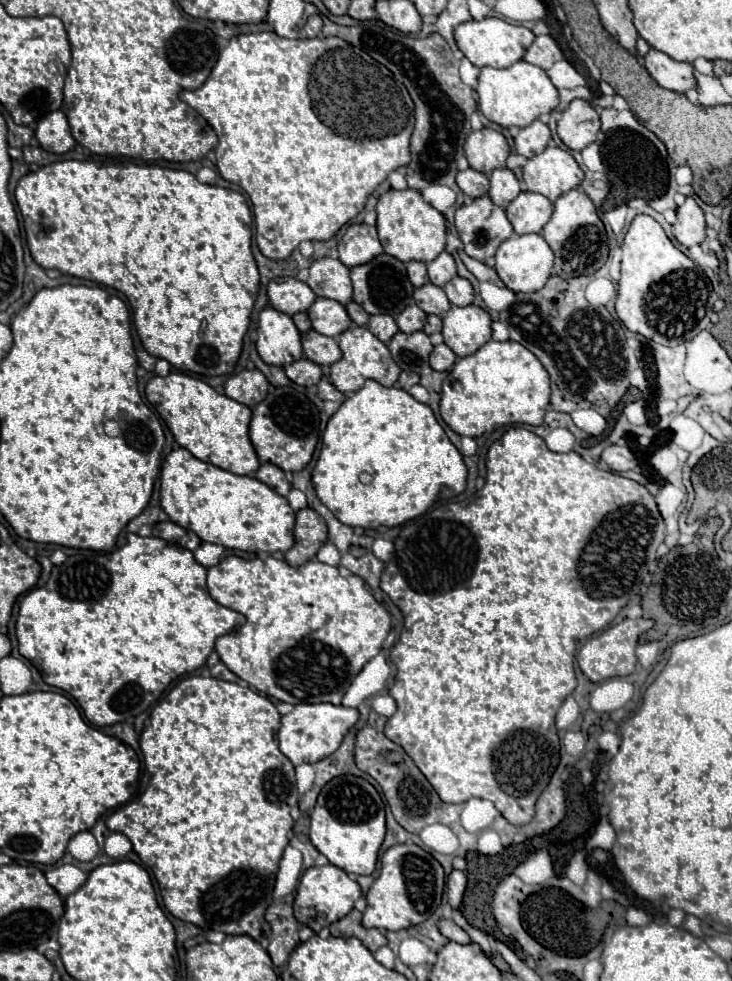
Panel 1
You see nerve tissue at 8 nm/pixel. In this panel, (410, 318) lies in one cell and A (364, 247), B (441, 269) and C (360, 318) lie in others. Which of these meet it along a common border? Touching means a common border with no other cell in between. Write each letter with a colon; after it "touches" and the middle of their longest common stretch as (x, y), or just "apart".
A: apart
B: apart
C: apart

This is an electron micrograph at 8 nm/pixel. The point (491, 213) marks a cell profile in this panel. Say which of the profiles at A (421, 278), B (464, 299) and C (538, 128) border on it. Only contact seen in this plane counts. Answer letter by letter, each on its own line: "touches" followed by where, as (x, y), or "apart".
A: apart
B: apart
C: apart

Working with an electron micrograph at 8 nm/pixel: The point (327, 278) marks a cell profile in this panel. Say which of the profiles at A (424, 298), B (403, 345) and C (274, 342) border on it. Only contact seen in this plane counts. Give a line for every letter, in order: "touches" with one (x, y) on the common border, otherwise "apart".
A: apart
B: apart
C: apart

